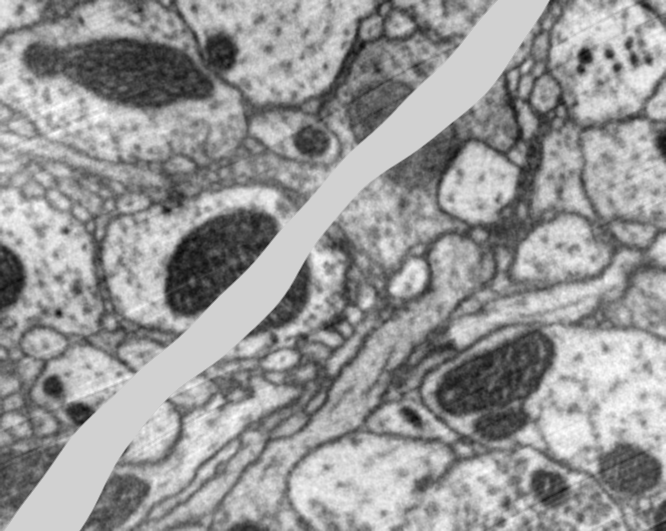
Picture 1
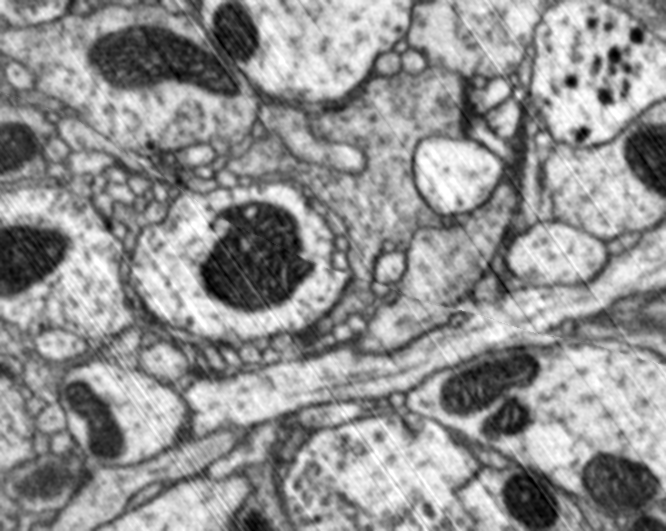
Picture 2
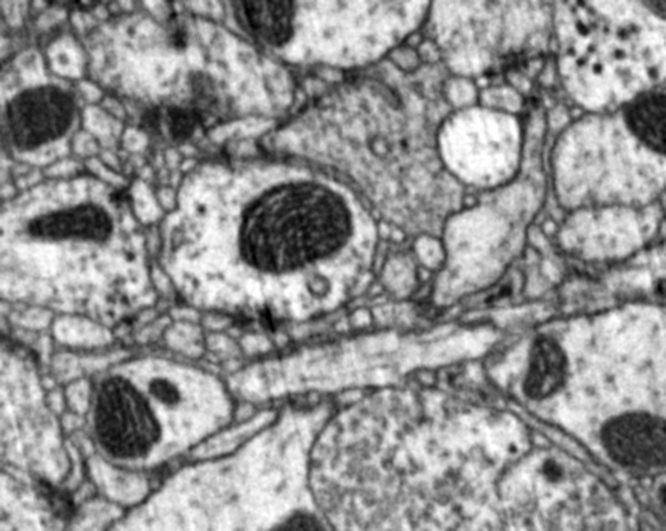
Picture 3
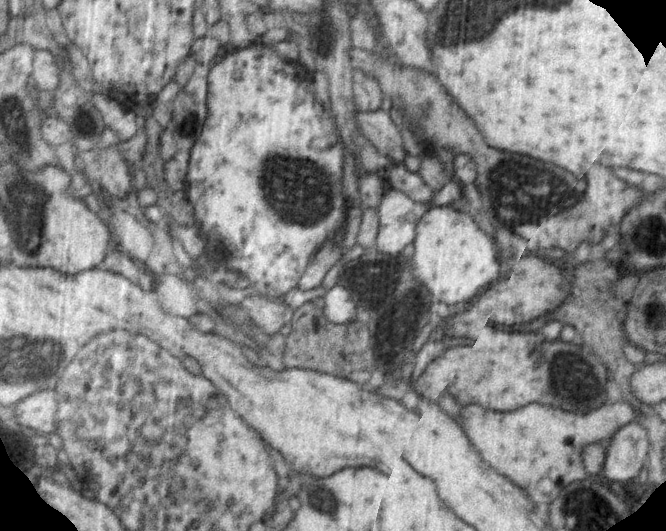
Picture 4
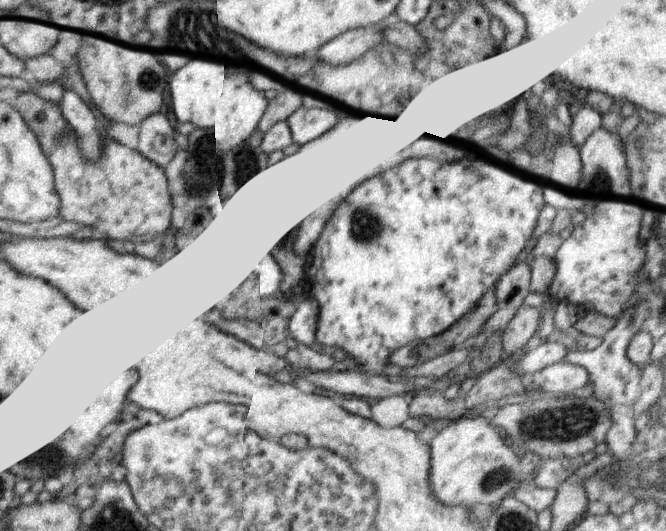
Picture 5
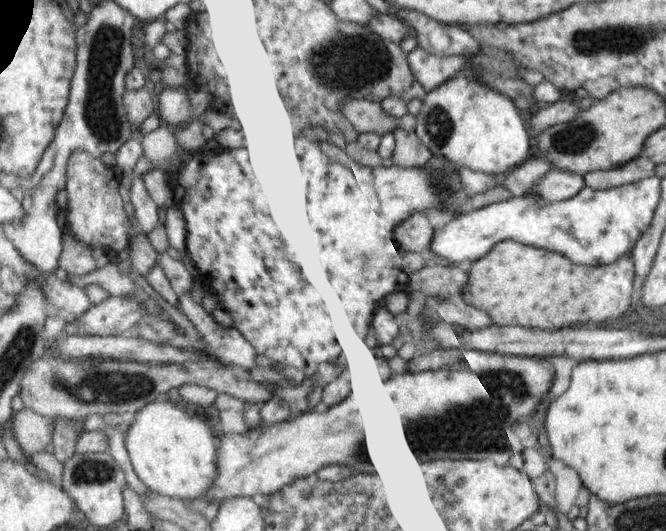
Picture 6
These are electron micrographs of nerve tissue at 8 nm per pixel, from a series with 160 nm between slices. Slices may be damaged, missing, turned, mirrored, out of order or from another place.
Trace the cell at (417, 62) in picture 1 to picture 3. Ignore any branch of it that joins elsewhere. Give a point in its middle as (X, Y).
(412, 188)

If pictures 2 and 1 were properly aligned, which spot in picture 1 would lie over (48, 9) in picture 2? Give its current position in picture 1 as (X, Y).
(32, 27)

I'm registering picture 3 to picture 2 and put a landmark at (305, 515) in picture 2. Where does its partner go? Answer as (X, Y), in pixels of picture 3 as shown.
(328, 492)

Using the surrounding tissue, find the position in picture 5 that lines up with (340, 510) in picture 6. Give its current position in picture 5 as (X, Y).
(267, 495)

